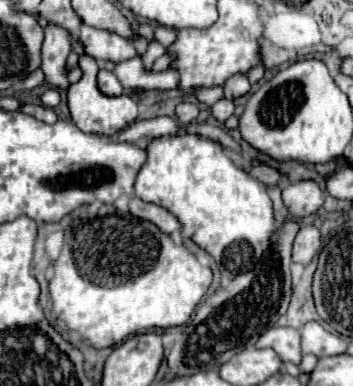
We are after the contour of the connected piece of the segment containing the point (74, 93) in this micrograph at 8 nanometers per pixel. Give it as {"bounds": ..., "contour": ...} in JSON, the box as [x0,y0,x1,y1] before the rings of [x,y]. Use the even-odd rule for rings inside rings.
{"bounds":[68,54,138,136],"contour":[[[80,54],[78,66],[82,70],[82,78],[68,86],[68,108],[70,108],[72,122],[82,132],[96,134],[96,136],[114,136],[118,130],[126,128],[128,124],[132,124],[138,118],[138,106],[130,96],[106,96],[100,92],[100,88],[96,84],[96,76],[100,70],[96,58],[92,58],[88,54]]]}

